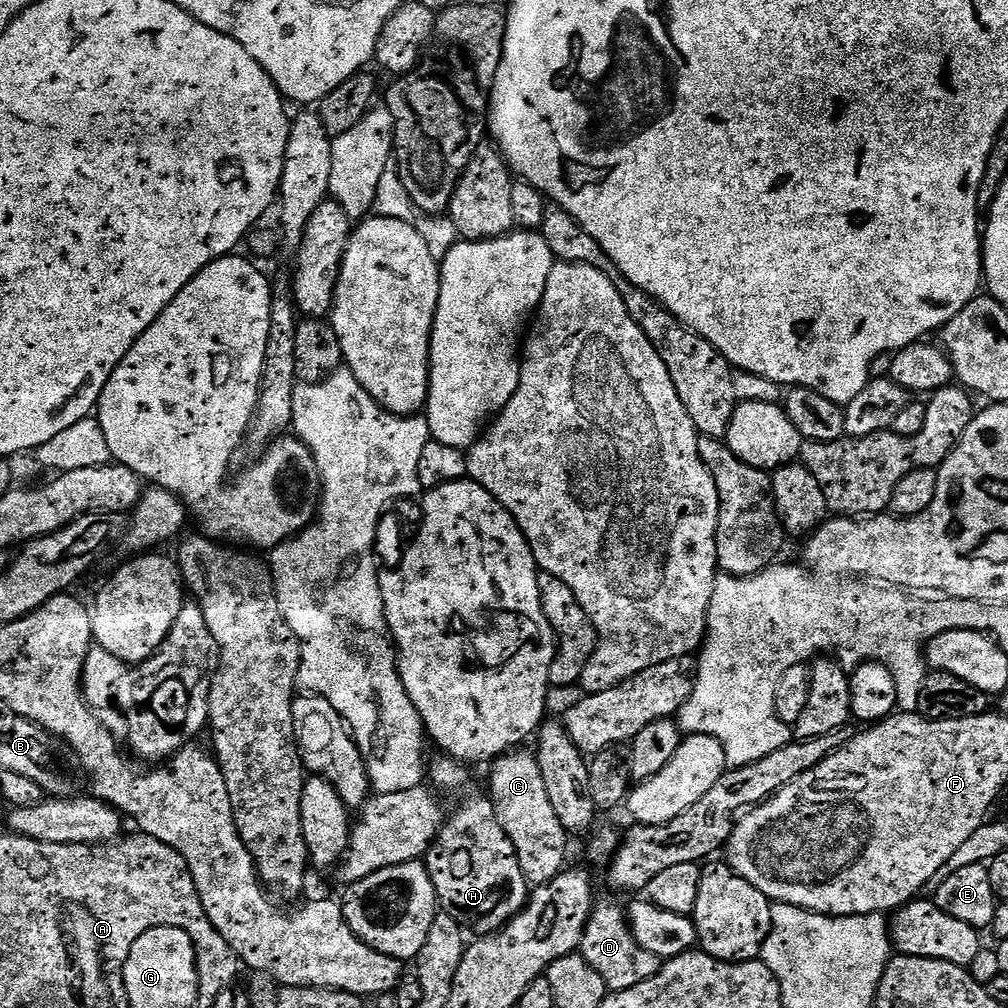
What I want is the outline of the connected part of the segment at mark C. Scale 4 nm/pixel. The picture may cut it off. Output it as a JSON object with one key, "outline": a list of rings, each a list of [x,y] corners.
{"outline":[[[513,750],[497,759],[492,768],[492,792],[490,799],[498,822],[506,830],[510,842],[514,842],[514,850],[518,854],[518,862],[522,866],[522,874],[529,885],[543,886],[550,883],[555,876],[565,871],[564,859],[568,856],[568,840],[570,833],[558,822],[558,814],[554,814],[554,806],[550,803],[550,794],[546,794],[546,782],[542,779],[542,770],[538,770],[538,762],[531,751]]]}

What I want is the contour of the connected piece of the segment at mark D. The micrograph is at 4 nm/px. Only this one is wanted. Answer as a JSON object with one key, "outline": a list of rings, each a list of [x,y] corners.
{"outline":[[[597,903],[593,907],[592,917],[588,920],[587,927],[584,928],[584,937],[578,952],[579,955],[586,958],[586,962],[590,962],[590,966],[594,966],[594,970],[598,970],[598,974],[602,974],[602,980],[606,982],[609,993],[630,990],[634,986],[638,986],[638,982],[646,982],[646,978],[654,978],[654,974],[660,972],[662,963],[661,957],[650,954],[650,950],[642,950],[642,946],[636,941],[632,928],[628,924],[625,905],[620,904]]]}

